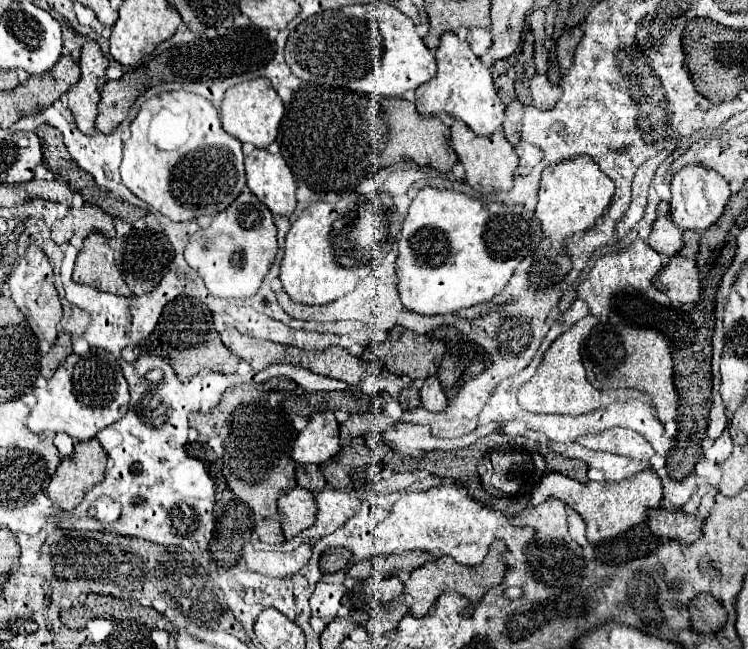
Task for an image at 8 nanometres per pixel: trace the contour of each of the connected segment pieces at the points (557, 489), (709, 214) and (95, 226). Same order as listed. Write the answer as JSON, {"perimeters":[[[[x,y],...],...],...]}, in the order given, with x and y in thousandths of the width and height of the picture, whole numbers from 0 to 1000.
{"perimeters":[[[[862,723],[846,735],[825,741],[825,744],[814,744],[814,741],[771,744],[769,738],[763,738],[747,726],[737,726],[737,729],[726,732],[723,744],[718,744],[710,766],[713,766],[713,775],[723,775],[731,766],[742,766],[742,769],[758,775],[782,800],[785,831],[790,837],[803,837],[809,831],[817,831],[817,827],[838,818],[841,812],[862,803],[865,787],[881,781],[881,772],[886,769],[886,750],[884,750],[881,732],[873,723]]],[[[916,254],[897,276],[897,322],[894,322],[897,337],[908,353],[940,356],[964,334],[975,300],[977,300],[975,282],[964,276],[959,263],[948,257],[937,257],[937,254]]],[[[114,313],[108,322],[92,322],[92,328],[68,350],[68,368],[82,378],[98,362],[114,368],[124,356],[132,356],[143,365],[154,365],[151,334],[138,328],[132,319]]]]}

